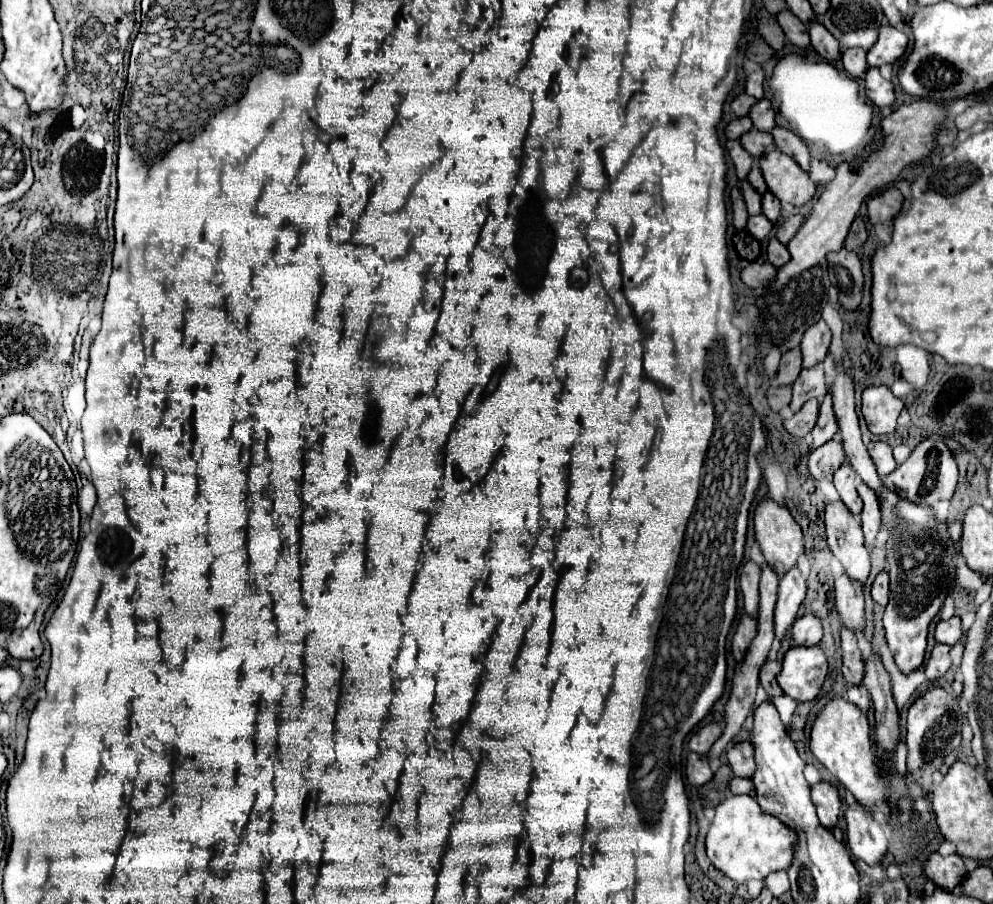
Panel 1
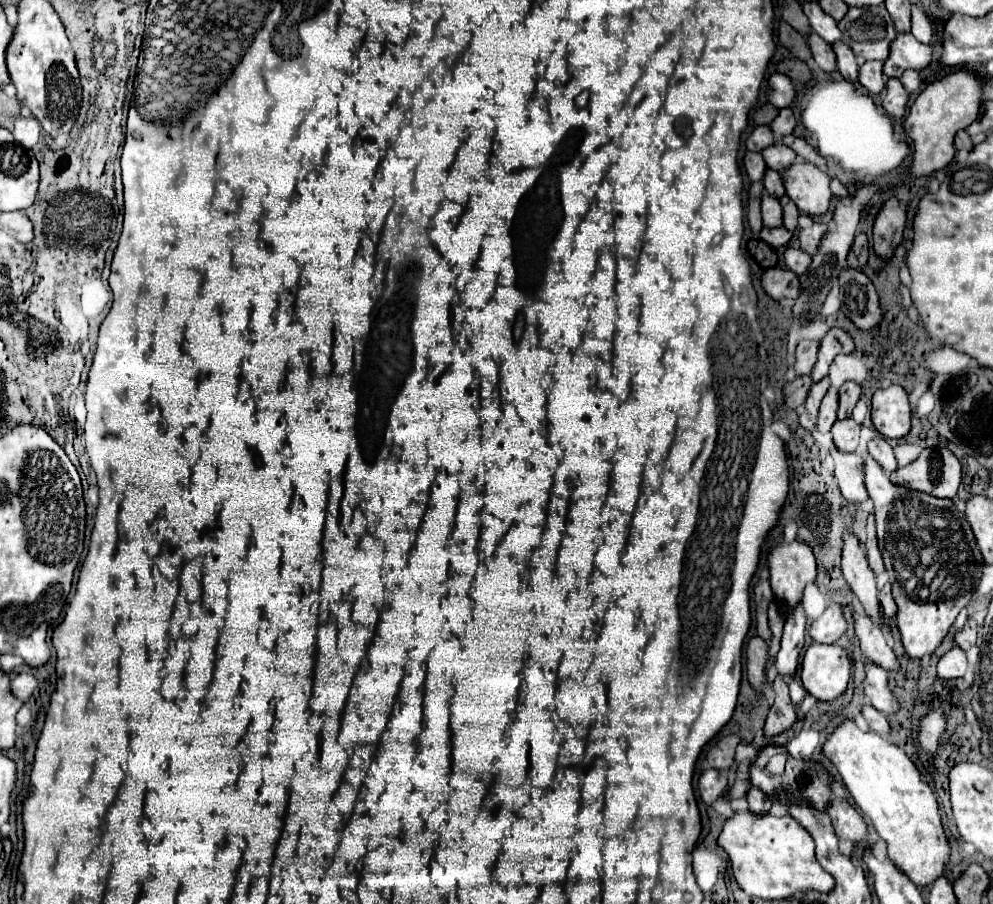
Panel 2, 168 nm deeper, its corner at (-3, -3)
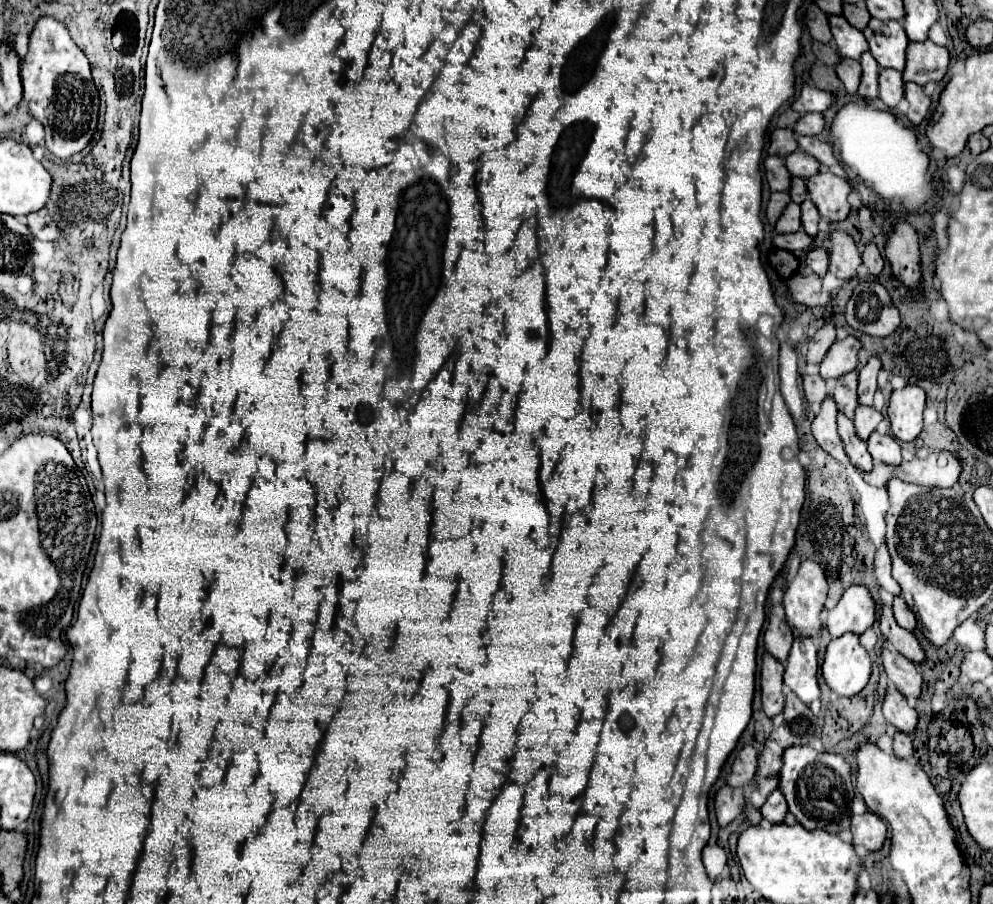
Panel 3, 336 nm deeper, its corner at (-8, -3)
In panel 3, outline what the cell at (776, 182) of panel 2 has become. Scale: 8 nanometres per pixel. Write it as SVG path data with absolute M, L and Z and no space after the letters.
M793 178L793 186L791 186L789 196L791 196L793 202L797 202L797 204L801 204L801 202L807 198L807 186L805 186L805 180L803 180L803 178Z

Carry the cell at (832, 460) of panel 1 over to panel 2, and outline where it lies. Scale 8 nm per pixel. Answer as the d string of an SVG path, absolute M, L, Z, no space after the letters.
M840 420L832 426L830 430L832 434L832 442L840 452L854 452L858 448L858 440L860 440L860 426L854 420Z

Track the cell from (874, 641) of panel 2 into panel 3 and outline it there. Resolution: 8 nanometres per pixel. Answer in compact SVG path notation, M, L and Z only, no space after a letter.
M885 646L883 648L883 666L889 676L889 682L901 694L905 694L905 698L917 700L921 696L923 676L921 676L921 672L917 672L917 666L913 662L909 662L905 656L895 652L893 648Z

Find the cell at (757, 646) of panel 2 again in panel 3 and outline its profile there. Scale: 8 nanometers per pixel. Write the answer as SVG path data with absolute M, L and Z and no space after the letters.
M769 654L763 656L763 668L761 668L761 700L765 714L773 720L785 704L783 694L783 664Z

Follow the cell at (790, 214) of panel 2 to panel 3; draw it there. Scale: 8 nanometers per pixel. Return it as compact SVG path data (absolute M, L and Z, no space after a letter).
M805 200L803 204L801 204L801 222L803 222L803 230L809 234L809 236L817 236L817 232L819 232L819 228L817 228L817 224L819 224L819 210L817 210L817 206L811 202L811 200Z

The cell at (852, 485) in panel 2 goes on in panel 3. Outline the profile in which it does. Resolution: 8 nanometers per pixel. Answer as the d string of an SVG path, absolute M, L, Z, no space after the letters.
M839 414L837 424L839 424L839 434L841 434L841 438L843 438L843 444L845 444L845 452L849 454L851 462L853 462L857 468L871 470L871 468L873 468L873 458L871 458L871 454L867 452L867 442L861 440L861 438L857 438L853 420L851 420L851 418L845 418L843 414Z

